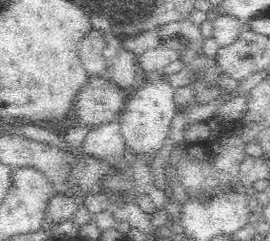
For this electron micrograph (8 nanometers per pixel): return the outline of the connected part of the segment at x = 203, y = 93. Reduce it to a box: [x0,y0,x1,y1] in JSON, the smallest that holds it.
[123,19,233,105]

